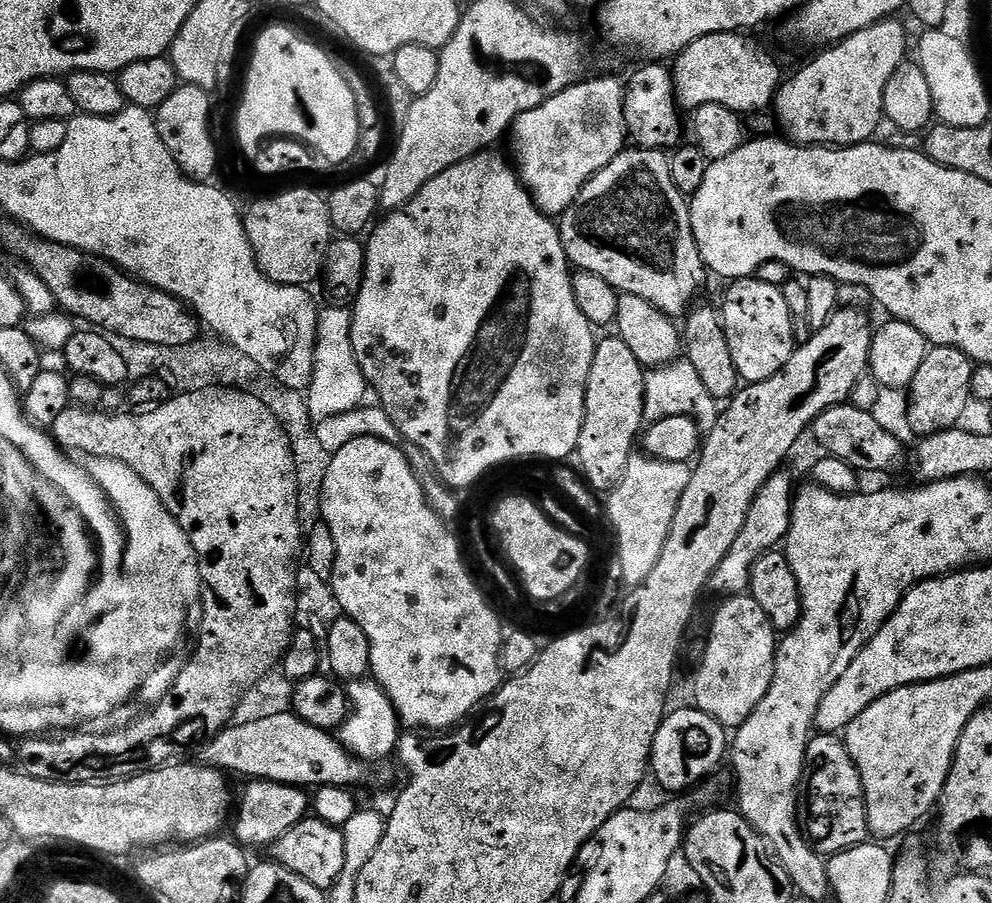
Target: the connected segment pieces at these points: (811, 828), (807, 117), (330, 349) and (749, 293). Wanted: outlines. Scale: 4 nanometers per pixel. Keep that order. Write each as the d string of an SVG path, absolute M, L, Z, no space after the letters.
M816 734L809 739L802 781L802 824L807 835L824 854L841 852L844 848L853 848L869 839L860 771L839 735Z
M899 19L879 20L877 24L858 30L858 34L839 40L837 44L825 47L821 56L816 56L805 68L800 68L792 77L785 79L776 93L774 109L780 119L780 128L793 144L813 146L835 146L848 148L852 144L867 144L885 119L884 95L890 74L905 63L908 52L908 32L899 24Z
M323 307L317 315L314 370L305 393L307 410L313 423L354 411L365 403L366 394L367 380L353 350L352 311L349 307Z
M745 278L729 283L727 287L722 319L726 342L730 342L730 358L734 358L736 373L745 385L761 384L774 378L774 374L790 362L798 347L792 337L790 306L786 306L783 287L775 284Z

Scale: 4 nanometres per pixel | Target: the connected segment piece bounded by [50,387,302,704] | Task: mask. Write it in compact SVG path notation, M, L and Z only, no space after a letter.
M207 388L206 390L194 390L193 392L182 392L176 395L173 395L171 398L164 401L163 404L157 404L155 406L149 407L147 410L141 411L144 412L141 416L124 416L125 414L109 414L106 412L99 412L97 410L91 410L87 412L84 408L76 408L76 406L69 406L66 410L62 410L62 414L58 414L58 419L52 423L50 429L50 435L53 440L56 441L57 445L61 449L64 448L73 448L76 452L84 452L85 457L90 456L105 456L111 460L121 460L126 466L130 466L134 470L134 474L138 474L143 480L146 481L149 488L152 489L152 492L157 496L160 501L164 504L164 508L167 510L172 517L179 522L182 526L182 530L188 535L189 542L192 543L192 549L196 551L196 561L200 563L200 582L202 585L202 607L199 609L200 612L200 641L196 644L196 649L192 652L192 657L189 658L188 664L186 663L181 667L180 673L176 676L176 679L170 689L174 694L186 694L188 702L190 704L200 704L200 702L208 702L210 698L214 696L220 696L220 698L241 698L246 694L248 690L259 679L261 679L267 672L271 671L272 668L277 667L284 658L284 653L288 649L288 645L292 641L292 634L294 631L294 623L297 619L296 614L296 576L298 571L298 563L296 564L296 555L301 555L302 552L302 525L300 523L300 511L298 510L298 482L296 481L296 463L294 462L294 454L292 453L292 447L288 441L288 436L282 430L282 426L278 422L278 418L274 418L274 414L270 414L270 410L262 402L258 402L258 398L254 398L254 394L246 394L242 390L234 390L233 388Z

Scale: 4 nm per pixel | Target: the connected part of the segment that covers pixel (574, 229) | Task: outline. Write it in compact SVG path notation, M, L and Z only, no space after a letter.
M632 146L618 153L602 171L589 178L584 189L578 194L578 198L574 198L572 205L565 210L563 216L559 217L558 227L560 229L560 237L562 238L562 246L566 250L569 265L571 265L573 269L589 272L590 274L598 274L598 278L604 279L605 282L610 282L610 286L614 286L617 292L625 296L646 298L646 302L650 302L650 306L662 310L667 316L673 318L683 317L685 313L693 307L694 301L692 301L692 299L695 298L696 291L704 284L706 269L704 266L704 259L700 256L700 251L696 245L696 239L694 238L692 213L690 211L689 201L680 193L678 186L674 186L672 161L663 151L655 152L649 148L637 148Z

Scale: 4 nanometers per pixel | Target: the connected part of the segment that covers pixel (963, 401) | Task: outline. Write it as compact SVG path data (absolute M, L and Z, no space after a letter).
M929 347L926 358L922 358L922 366L918 366L918 374L914 374L912 383L907 389L908 412L910 426L917 437L933 436L935 432L944 432L948 428L957 427L972 400L972 370L974 362L962 350L957 348Z

